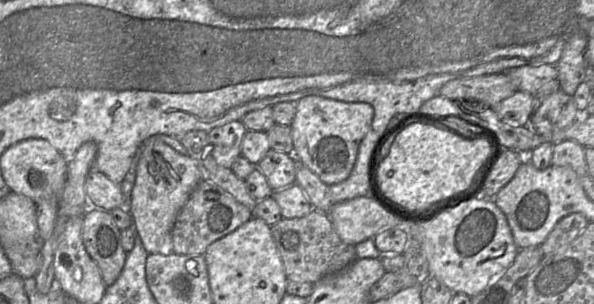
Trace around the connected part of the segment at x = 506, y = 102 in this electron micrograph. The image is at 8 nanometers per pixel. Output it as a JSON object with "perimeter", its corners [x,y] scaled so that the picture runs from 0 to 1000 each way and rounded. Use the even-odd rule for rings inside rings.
{"perimeter":[[[869,299],[830,355],[847,401],[889,414],[899,368],[899,316],[889,303]]]}

